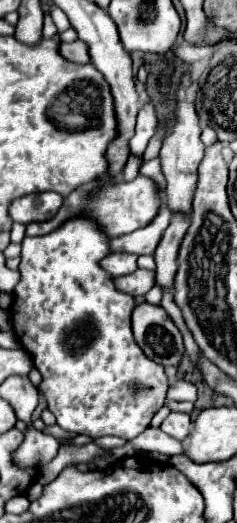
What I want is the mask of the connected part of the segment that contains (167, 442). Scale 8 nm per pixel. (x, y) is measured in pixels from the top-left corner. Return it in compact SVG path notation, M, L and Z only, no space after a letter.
M160 427L144 429L144 433L140 433L136 439L132 439L128 445L132 449L154 451L154 453L162 453L162 455L168 455L168 457L174 457L174 455L182 453L182 441L176 441L174 437L168 437Z

